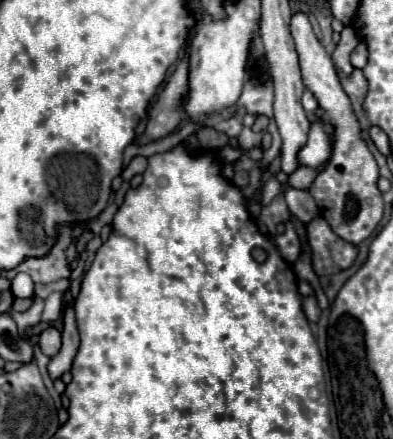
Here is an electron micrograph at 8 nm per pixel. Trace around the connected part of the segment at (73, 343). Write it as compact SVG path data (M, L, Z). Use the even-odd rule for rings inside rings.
M67 307L65 311L65 323L63 323L63 345L59 349L59 353L51 359L49 363L49 377L55 381L59 379L63 373L71 371L73 359L79 351L79 333L75 327L75 317L73 317L73 309Z

